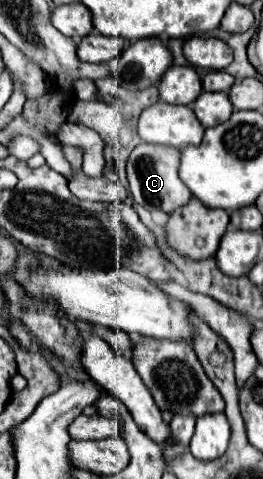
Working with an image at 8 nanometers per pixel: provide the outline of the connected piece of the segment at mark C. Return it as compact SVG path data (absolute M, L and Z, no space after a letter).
M140 143L128 159L128 181L130 181L130 193L134 201L140 205L158 207L164 213L172 213L176 207L182 207L184 203L188 203L192 193L180 181L178 165L180 165L180 149L166 147L166 145Z

